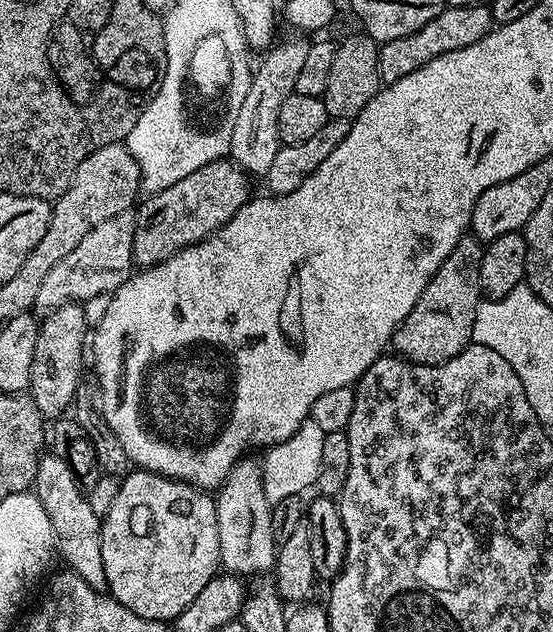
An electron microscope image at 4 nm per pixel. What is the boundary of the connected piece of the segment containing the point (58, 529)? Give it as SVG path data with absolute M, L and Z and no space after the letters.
M46 453L41 456L32 489L39 497L50 520L59 558L61 555L68 562L65 564L74 574L82 577L82 581L86 581L86 585L103 592L107 588L108 582L106 581L106 569L102 565L100 535L102 521L90 507L87 496L83 493L63 456L55 453Z

